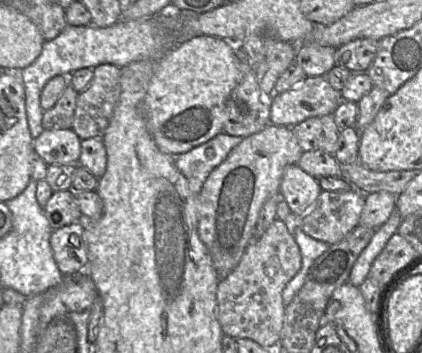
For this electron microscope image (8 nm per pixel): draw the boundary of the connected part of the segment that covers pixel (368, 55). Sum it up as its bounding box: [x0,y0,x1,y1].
[336,39,378,73]

